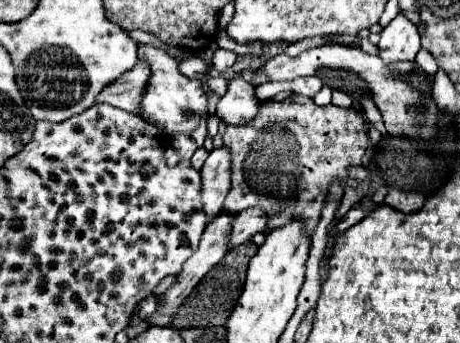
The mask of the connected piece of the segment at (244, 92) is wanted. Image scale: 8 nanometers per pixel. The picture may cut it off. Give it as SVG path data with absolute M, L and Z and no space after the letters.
M235 77L229 81L227 93L219 99L215 115L225 125L243 125L255 119L259 113L261 101L257 99L257 91L251 83Z

